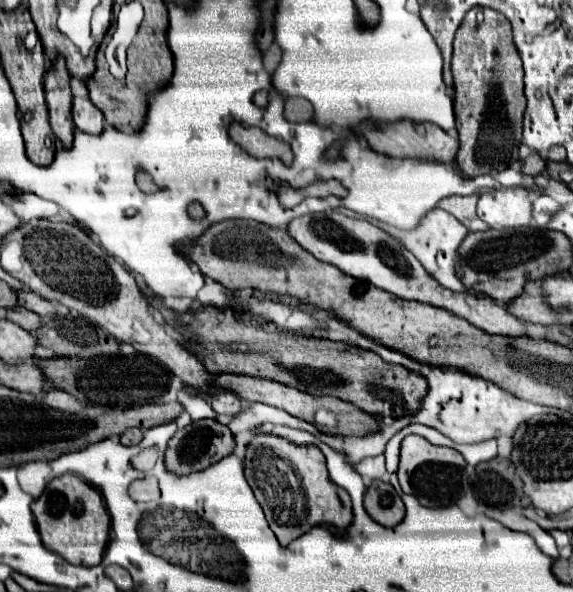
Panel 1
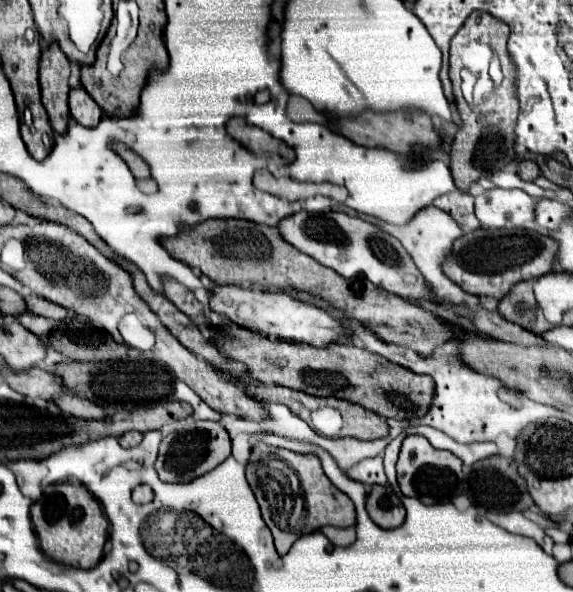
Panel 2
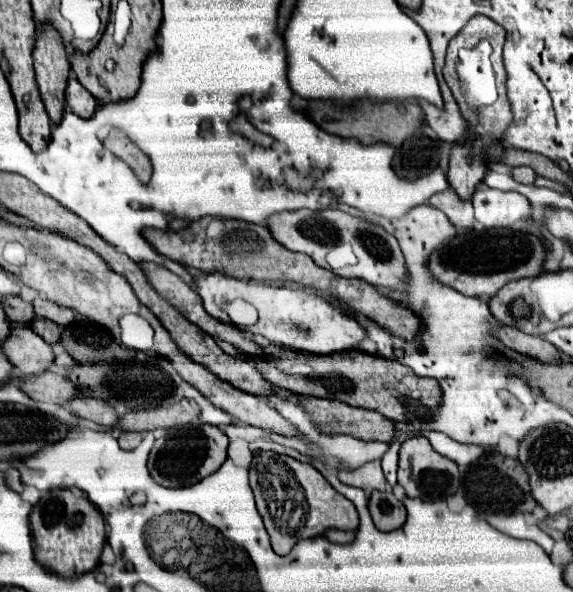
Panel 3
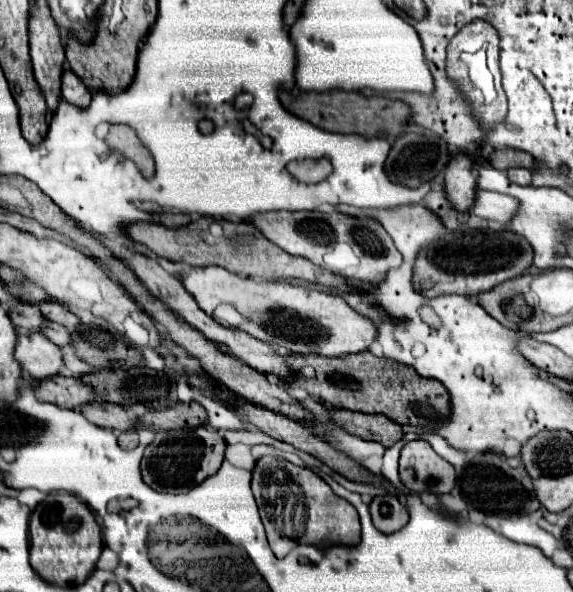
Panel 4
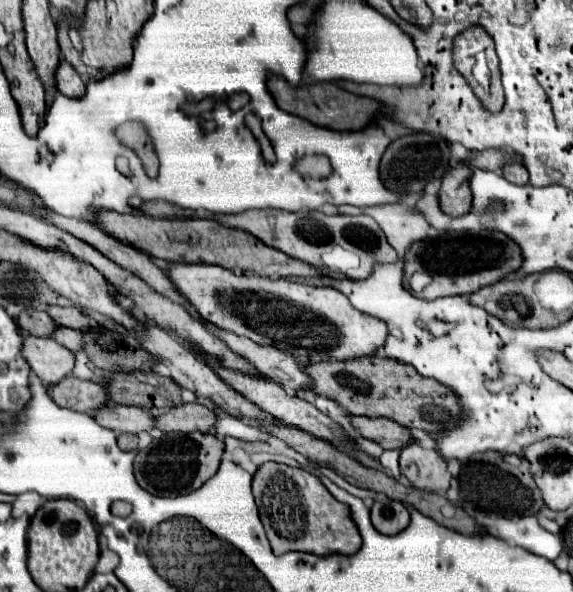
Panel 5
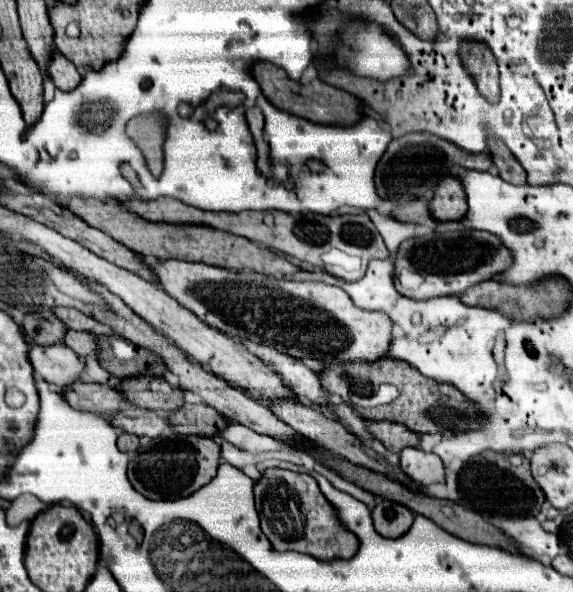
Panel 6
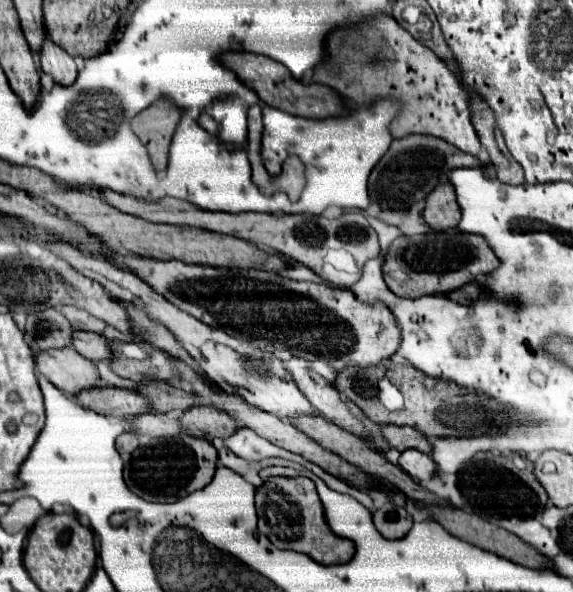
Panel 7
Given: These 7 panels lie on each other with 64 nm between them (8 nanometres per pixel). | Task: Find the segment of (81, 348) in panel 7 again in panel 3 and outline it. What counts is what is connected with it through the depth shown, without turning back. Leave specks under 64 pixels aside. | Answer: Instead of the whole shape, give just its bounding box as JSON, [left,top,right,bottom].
[30,318,62,344]

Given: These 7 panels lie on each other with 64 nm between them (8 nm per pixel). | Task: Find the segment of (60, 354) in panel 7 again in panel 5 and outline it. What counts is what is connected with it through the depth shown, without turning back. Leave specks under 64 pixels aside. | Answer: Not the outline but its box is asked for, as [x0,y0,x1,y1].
[22,336,74,386]

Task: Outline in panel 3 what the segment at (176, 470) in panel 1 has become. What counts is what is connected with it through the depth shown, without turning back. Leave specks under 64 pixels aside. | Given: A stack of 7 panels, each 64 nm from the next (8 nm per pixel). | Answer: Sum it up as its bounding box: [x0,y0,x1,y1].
[148,424,228,488]

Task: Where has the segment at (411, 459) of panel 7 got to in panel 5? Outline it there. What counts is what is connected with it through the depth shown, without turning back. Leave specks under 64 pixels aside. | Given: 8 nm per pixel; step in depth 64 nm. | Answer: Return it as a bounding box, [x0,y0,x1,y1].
[400,442,450,492]

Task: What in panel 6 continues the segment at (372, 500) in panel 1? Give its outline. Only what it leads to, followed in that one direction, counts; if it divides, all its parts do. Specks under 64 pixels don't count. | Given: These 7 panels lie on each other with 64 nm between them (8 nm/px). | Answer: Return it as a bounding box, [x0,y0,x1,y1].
[372,500,414,538]

